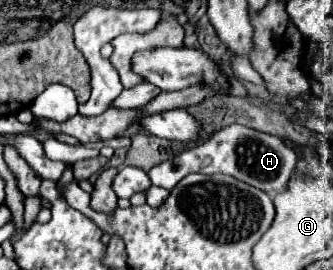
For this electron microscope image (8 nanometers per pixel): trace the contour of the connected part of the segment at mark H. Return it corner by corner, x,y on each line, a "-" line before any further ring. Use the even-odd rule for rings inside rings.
231,124
231,126
215,132
203,144
199,144
191,150
185,150
179,156
175,156
173,160
167,160
167,162
151,168
147,174
153,182
153,186
161,186
165,190
171,190
181,178
185,178
191,172
229,174
229,176
243,180
245,184
251,184
273,196
287,188
287,184
295,172
295,164
297,164
297,154
281,138
245,128
241,124

